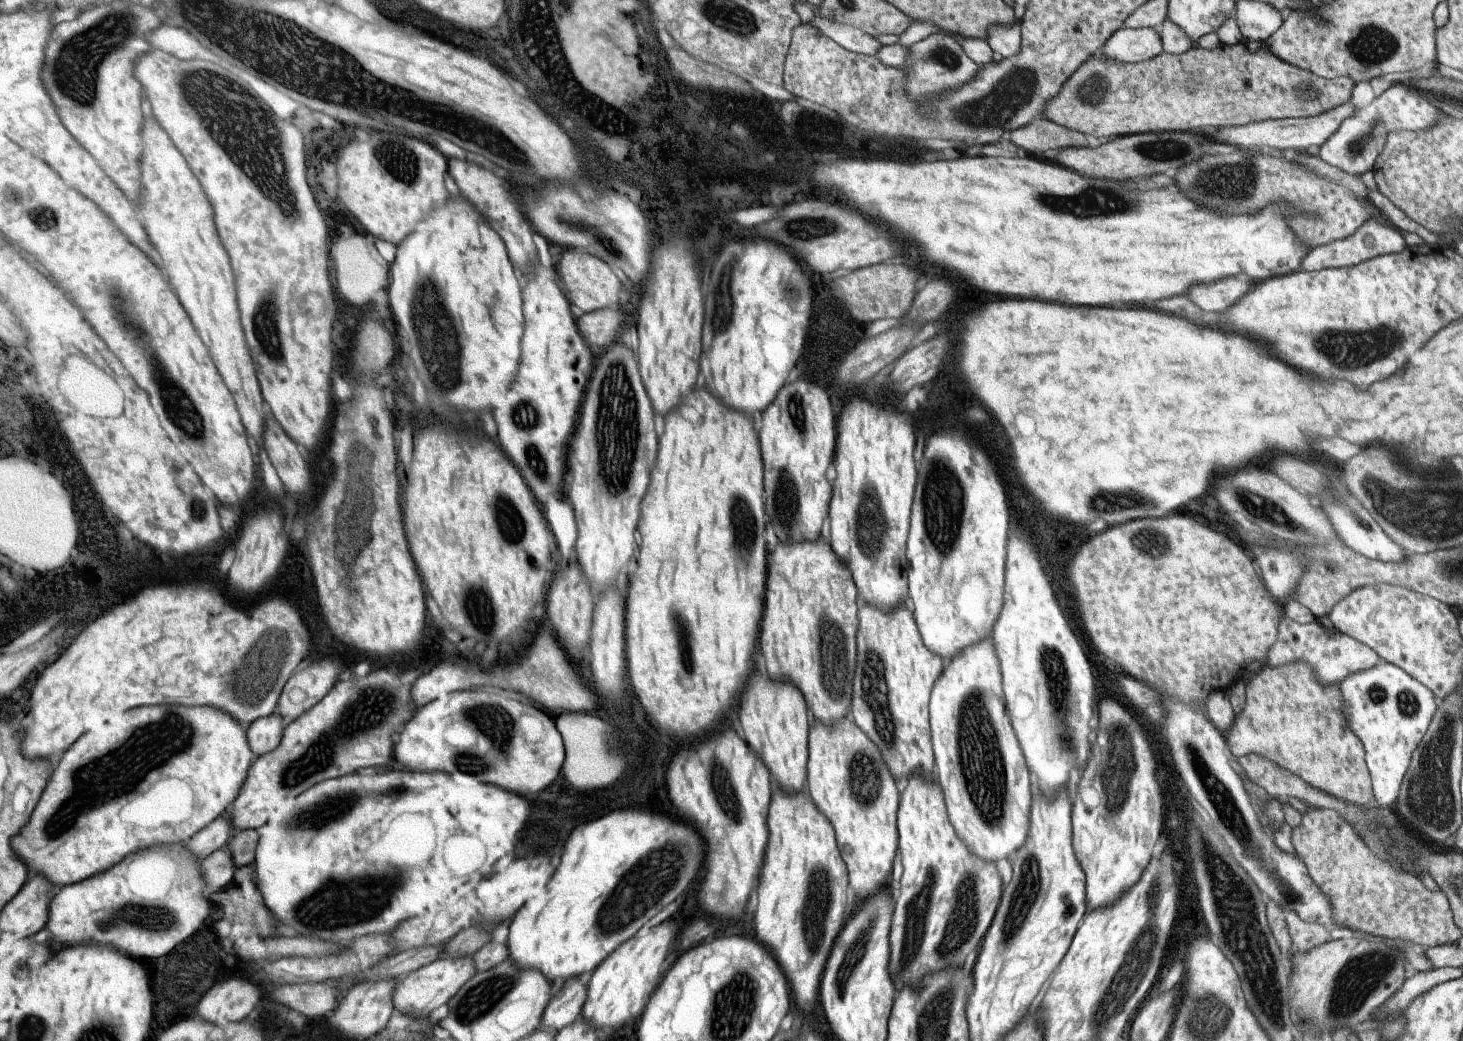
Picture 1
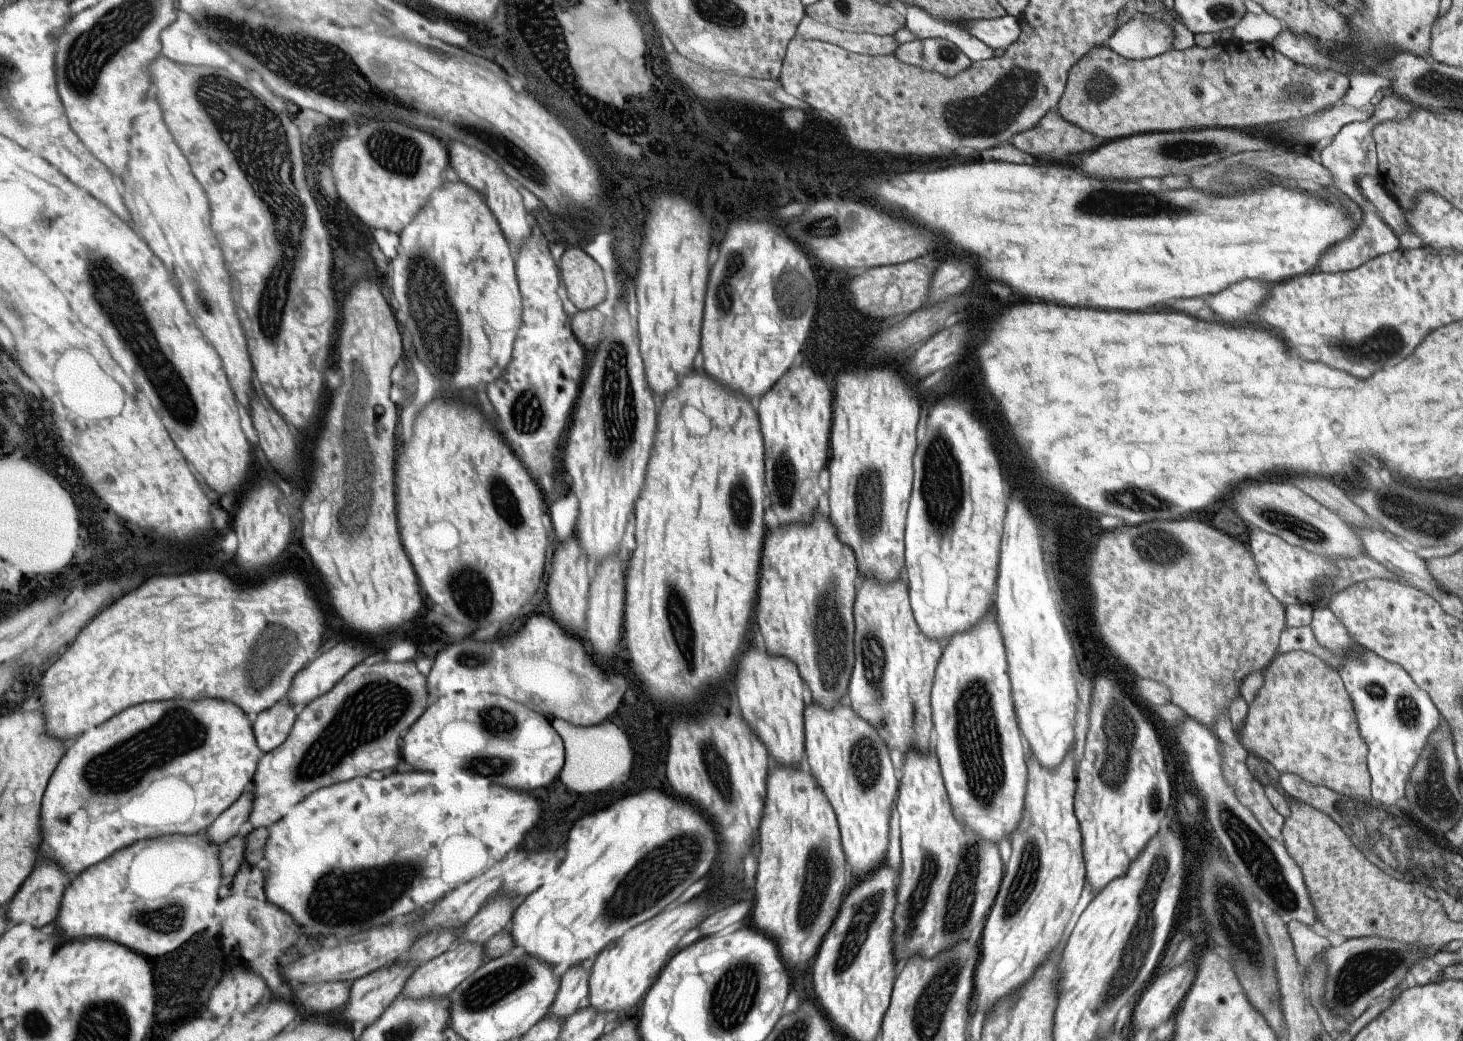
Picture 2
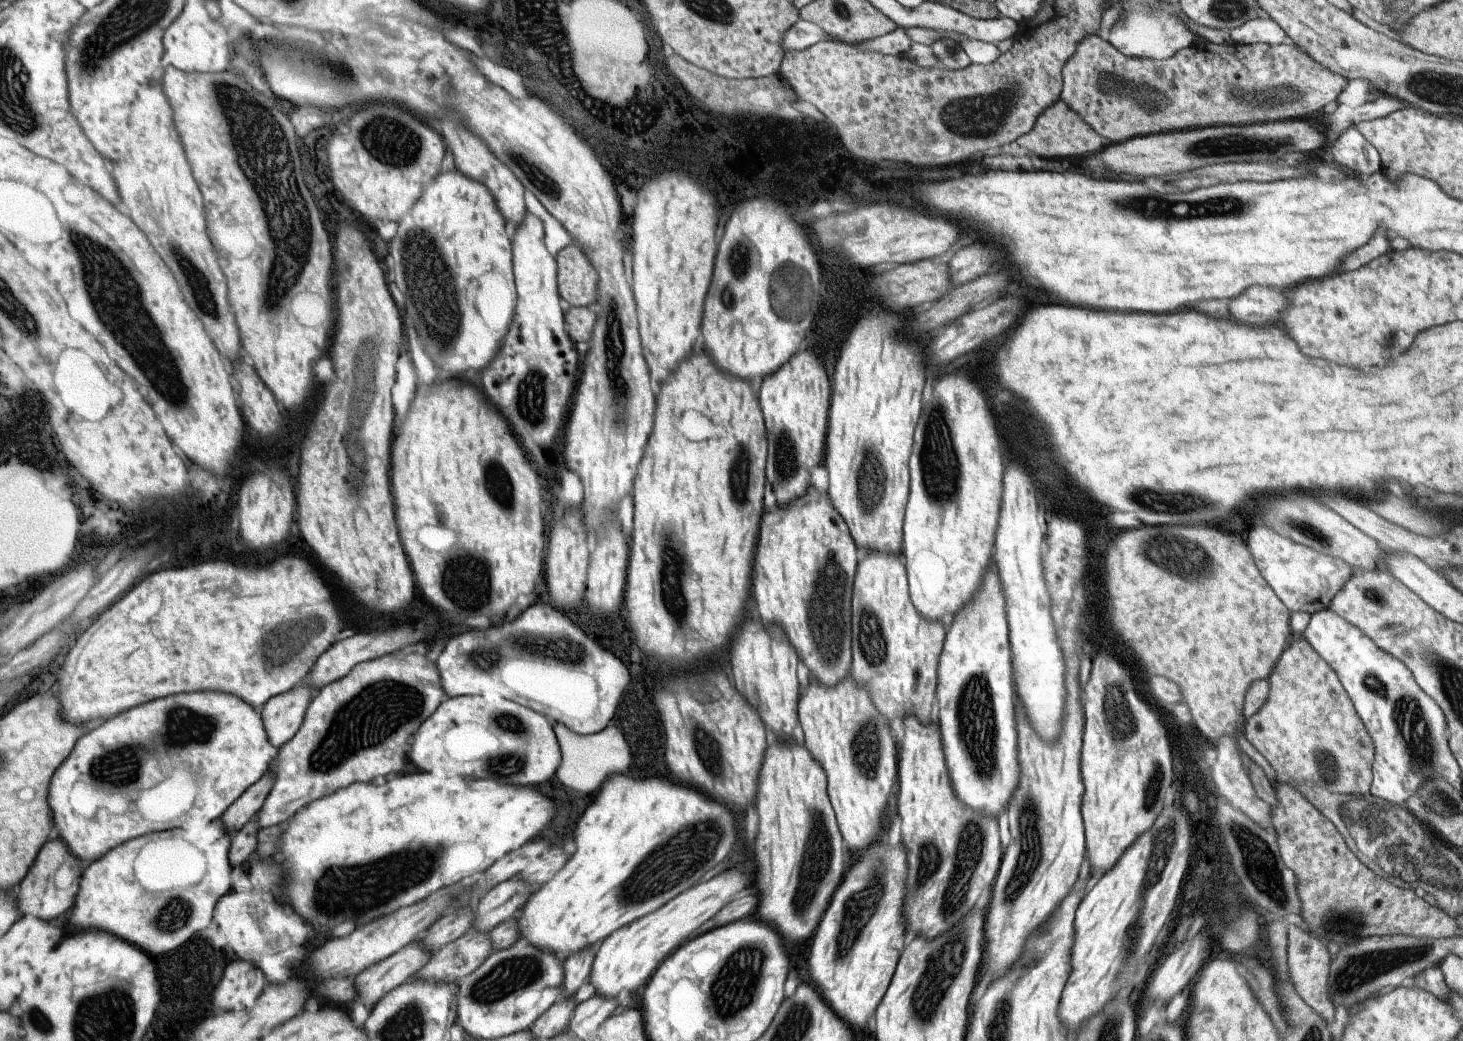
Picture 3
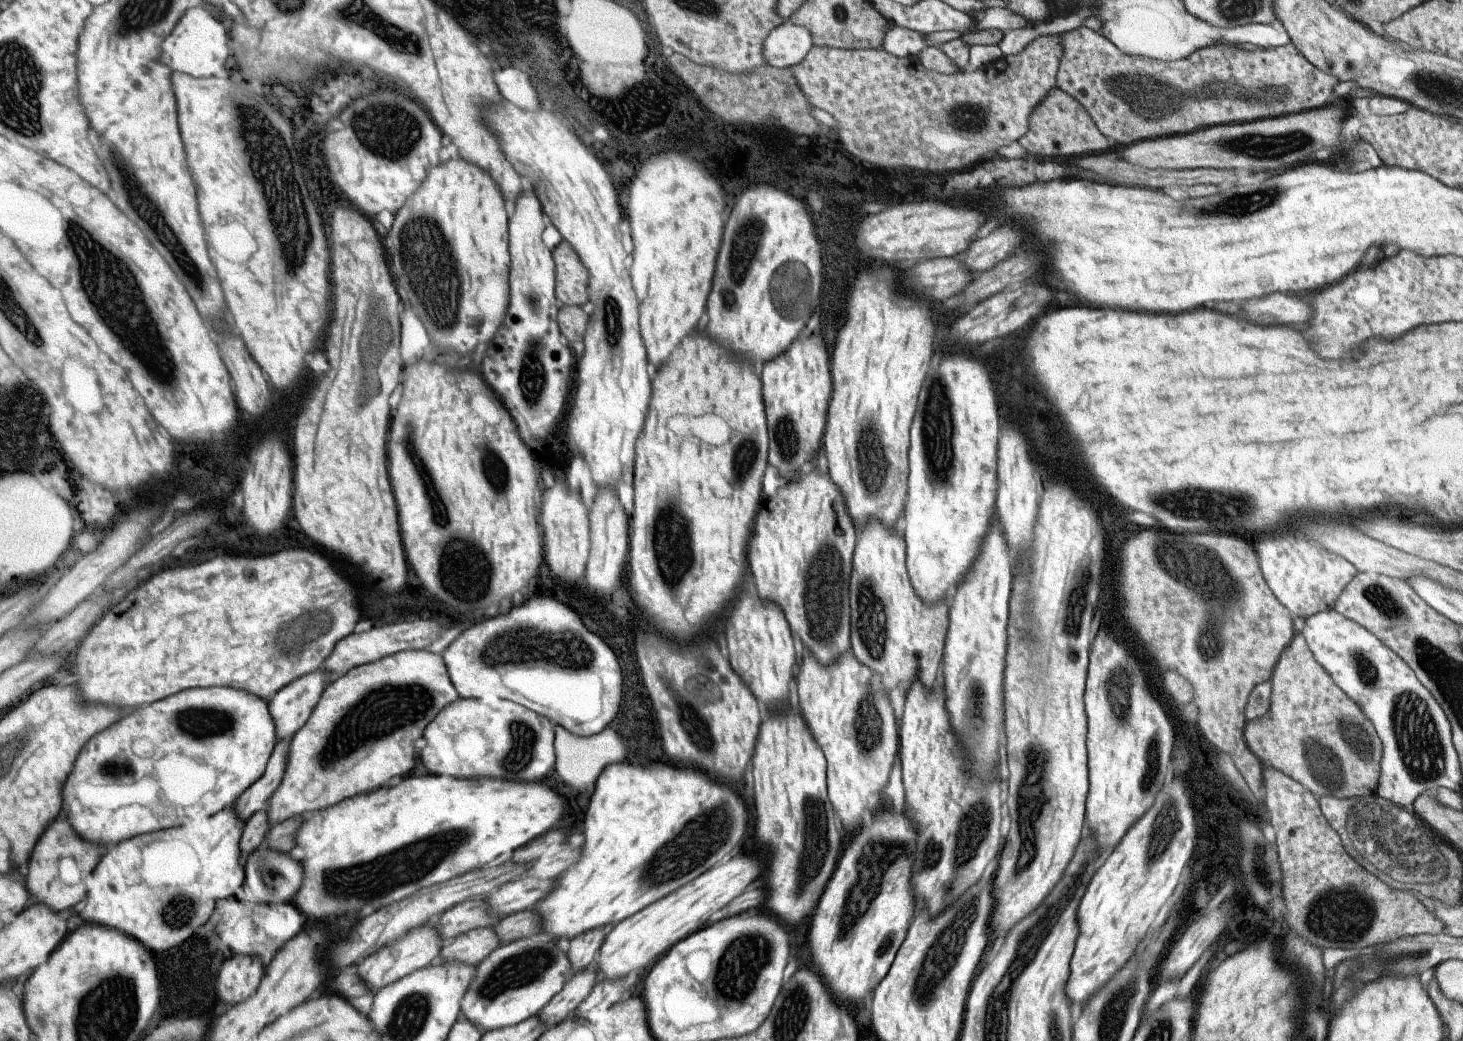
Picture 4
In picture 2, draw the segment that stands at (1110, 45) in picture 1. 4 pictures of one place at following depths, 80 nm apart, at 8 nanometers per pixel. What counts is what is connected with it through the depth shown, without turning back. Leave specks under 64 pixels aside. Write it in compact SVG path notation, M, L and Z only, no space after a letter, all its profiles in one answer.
M1133 11L1132 17L1117 27L1106 46L1126 59L1148 59L1171 50L1173 30L1161 16Z

